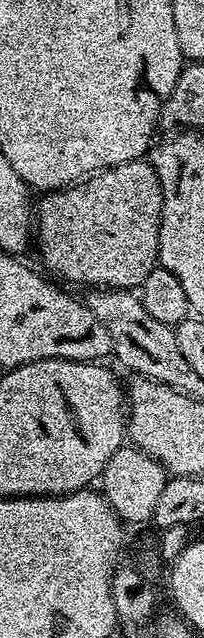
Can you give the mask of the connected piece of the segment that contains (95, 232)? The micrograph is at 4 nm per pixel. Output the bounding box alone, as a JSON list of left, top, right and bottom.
[36,159,162,290]

